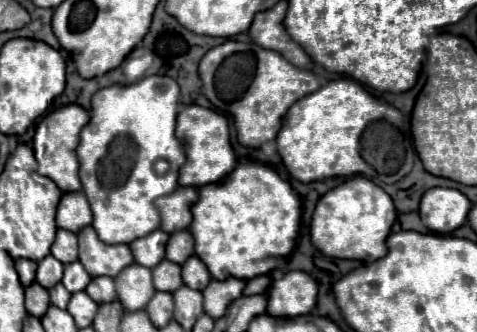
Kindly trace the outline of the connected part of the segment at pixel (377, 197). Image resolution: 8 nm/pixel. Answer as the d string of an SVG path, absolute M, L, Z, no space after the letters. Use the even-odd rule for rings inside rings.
M356 175L320 197L312 215L310 237L314 247L328 257L374 263L386 255L386 237L390 235L394 221L396 207L392 203L392 197L370 179Z

